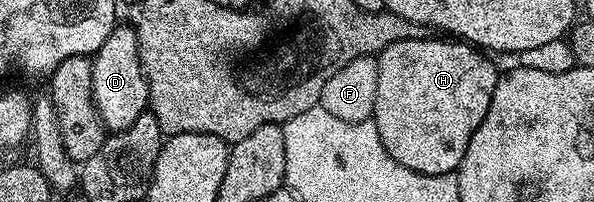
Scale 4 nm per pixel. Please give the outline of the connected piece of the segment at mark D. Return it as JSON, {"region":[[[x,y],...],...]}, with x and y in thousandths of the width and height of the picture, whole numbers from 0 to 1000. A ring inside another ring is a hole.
{"region":[[[195,124],[187,173],[177,183],[177,223],[170,223],[170,243],[163,243],[153,292],[153,416],[160,535],[182,653],[217,639],[217,619],[224,619],[224,599],[231,599],[231,579],[237,579],[249,545],[251,421],[234,297],[226,129]]]}

